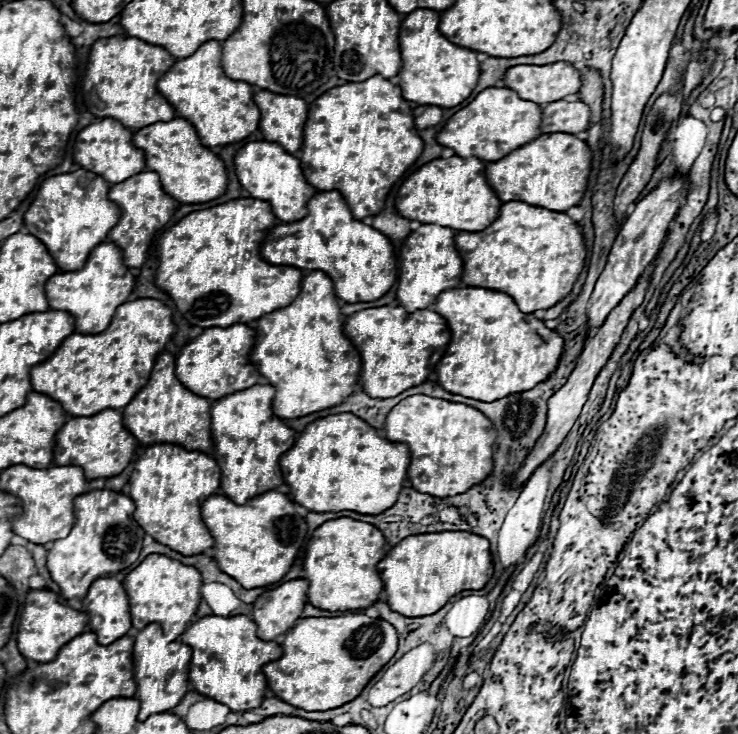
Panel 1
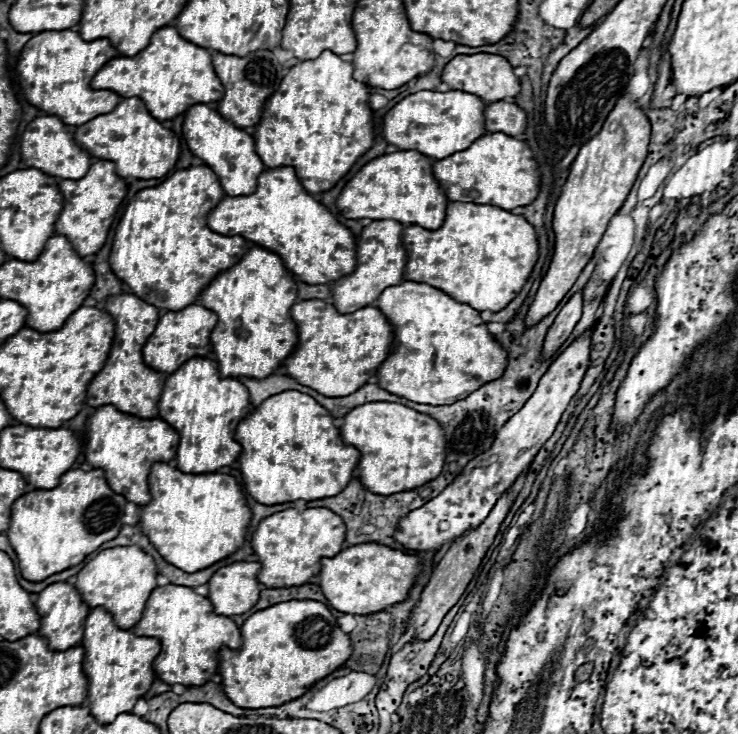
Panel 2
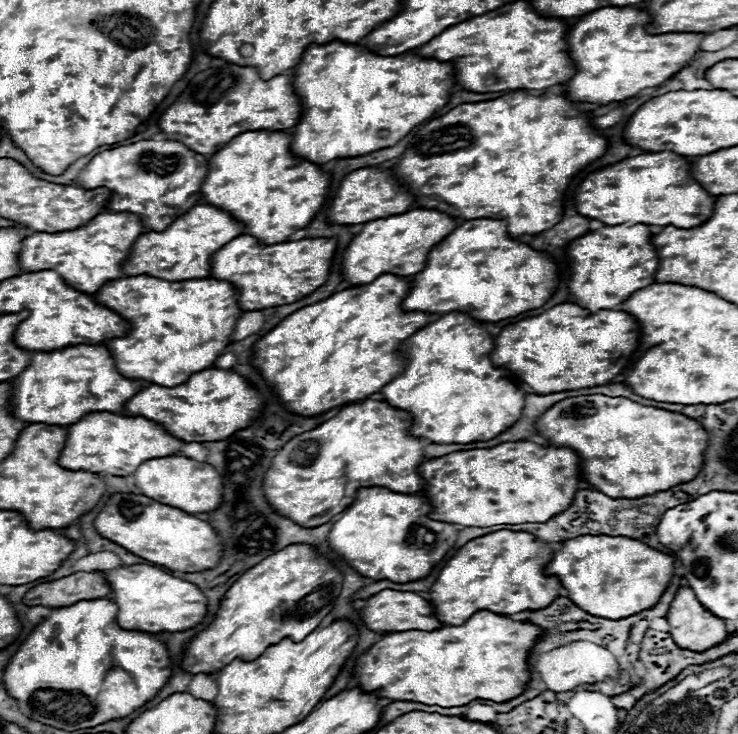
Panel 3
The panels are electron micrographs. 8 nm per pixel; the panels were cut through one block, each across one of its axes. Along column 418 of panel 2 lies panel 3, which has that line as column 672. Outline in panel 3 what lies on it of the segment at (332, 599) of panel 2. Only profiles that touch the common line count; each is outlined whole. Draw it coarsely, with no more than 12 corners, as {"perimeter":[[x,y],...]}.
{"perimeter":[[634,538],[560,542],[544,572],[588,614],[648,610],[674,558]]}

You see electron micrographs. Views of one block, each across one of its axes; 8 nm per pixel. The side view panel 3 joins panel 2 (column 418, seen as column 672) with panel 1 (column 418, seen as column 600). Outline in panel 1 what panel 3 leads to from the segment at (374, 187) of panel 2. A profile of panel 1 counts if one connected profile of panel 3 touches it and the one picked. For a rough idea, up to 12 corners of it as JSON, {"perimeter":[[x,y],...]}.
{"perimeter":[[436,158],[402,182],[396,212],[484,230],[502,206],[480,158]]}

